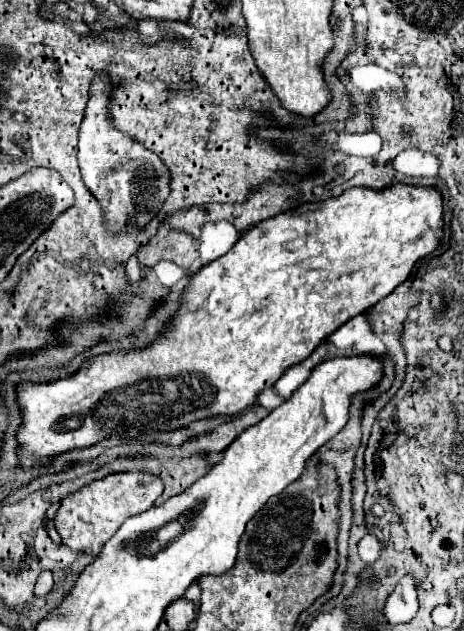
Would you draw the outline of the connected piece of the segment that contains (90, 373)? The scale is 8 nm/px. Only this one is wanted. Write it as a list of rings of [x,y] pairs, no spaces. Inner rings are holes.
[[[396,183],[390,189],[384,191],[370,191],[364,187],[348,189],[340,197],[330,197],[322,203],[302,203],[286,213],[280,213],[276,217],[264,219],[258,225],[250,227],[244,235],[240,235],[238,243],[222,257],[206,263],[198,273],[190,277],[188,287],[184,289],[180,297],[180,305],[172,321],[166,325],[166,329],[152,339],[144,347],[132,347],[132,349],[116,349],[112,353],[104,353],[98,357],[92,357],[80,365],[80,369],[68,377],[56,379],[52,383],[32,383],[24,381],[16,387],[16,401],[20,407],[20,427],[16,431],[16,455],[18,455],[18,467],[20,469],[34,469],[34,467],[50,467],[54,463],[54,457],[72,451],[72,449],[88,449],[104,439],[138,439],[140,435],[152,435],[152,433],[168,433],[176,429],[184,429],[186,425],[210,417],[232,417],[248,407],[254,405],[258,393],[272,387],[276,379],[292,365],[302,363],[310,357],[310,353],[340,325],[344,325],[348,319],[368,311],[374,307],[380,299],[390,295],[400,283],[404,283],[416,265],[418,259],[432,253],[442,237],[442,197],[436,189],[428,187],[414,187],[414,185],[400,185]]]

